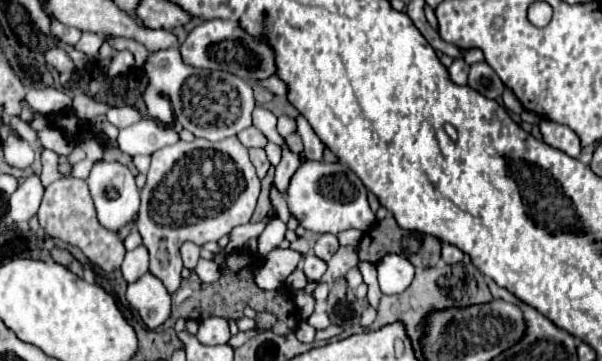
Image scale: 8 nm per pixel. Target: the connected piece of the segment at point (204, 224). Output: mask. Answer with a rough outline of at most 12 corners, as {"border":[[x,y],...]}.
{"border":[[236,136],[152,154],[150,272],[176,292],[180,246],[248,224],[260,178]]}

